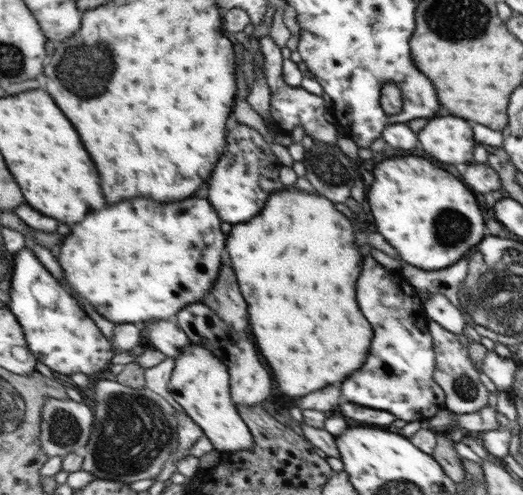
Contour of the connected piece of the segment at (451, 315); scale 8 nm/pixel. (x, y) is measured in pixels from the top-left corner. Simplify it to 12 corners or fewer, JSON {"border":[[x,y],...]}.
{"border":[[429,294],[425,315],[448,332],[461,335],[461,312],[442,294]]}

